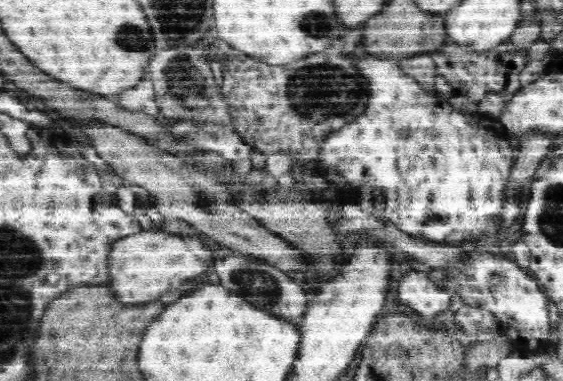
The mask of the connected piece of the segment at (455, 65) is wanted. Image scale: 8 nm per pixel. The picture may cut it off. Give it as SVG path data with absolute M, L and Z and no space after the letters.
M505 39L497 47L485 49L485 51L473 51L469 45L457 45L457 43L445 43L441 49L431 51L437 67L437 76L441 75L453 89L453 95L467 97L473 103L483 101L487 95L497 93L503 97L505 105L513 99L513 95L522 87L519 82L519 74L525 65L529 63L529 51L521 51L521 47L513 45L511 39Z

